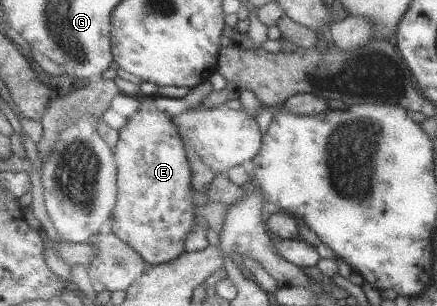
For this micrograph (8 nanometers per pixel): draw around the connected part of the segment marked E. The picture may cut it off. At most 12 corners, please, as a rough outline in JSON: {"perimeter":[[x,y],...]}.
{"perimeter":[[155,103],[120,131],[108,227],[149,263],[187,251],[192,169]]}

